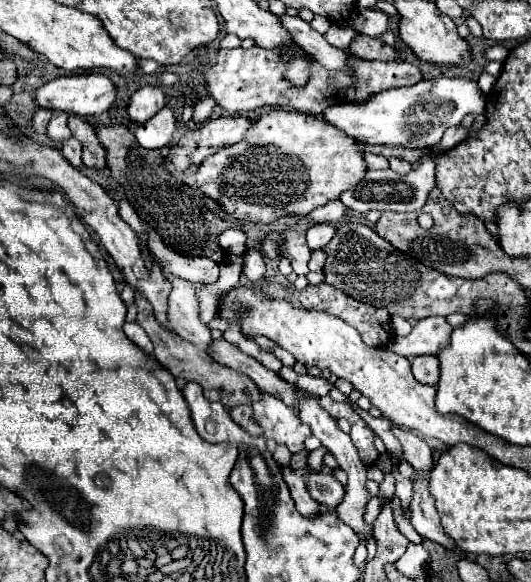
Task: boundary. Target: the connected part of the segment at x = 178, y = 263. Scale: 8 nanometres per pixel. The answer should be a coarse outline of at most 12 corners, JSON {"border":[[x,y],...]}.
{"border":[[148,229],[150,249],[166,261],[166,273],[200,285],[218,279],[216,261],[182,257]]}

